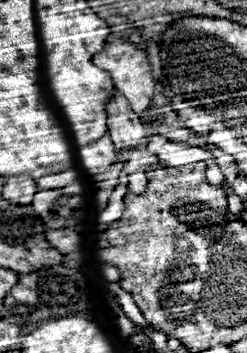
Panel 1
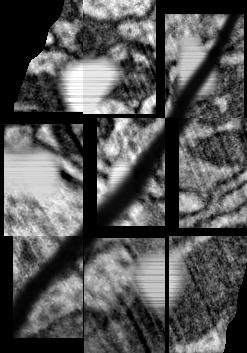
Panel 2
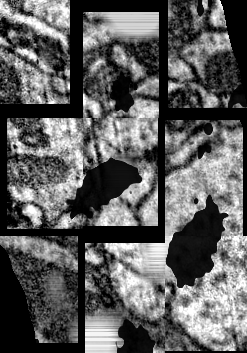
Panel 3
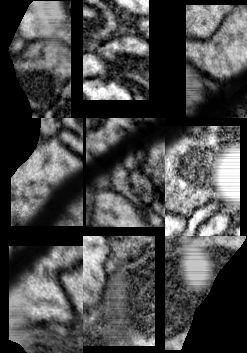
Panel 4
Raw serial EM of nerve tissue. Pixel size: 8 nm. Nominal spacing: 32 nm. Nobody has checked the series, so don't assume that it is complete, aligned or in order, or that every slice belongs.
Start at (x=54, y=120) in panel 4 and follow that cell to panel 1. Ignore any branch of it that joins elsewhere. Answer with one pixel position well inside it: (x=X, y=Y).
(x=20, y=188)

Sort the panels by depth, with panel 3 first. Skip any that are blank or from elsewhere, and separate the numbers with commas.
3, 1, 2, 4

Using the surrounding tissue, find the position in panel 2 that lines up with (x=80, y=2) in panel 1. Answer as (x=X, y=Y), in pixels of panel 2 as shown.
(x=48, y=317)

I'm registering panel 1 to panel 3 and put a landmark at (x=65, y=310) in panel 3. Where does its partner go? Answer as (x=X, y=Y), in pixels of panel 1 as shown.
(x=207, y=65)

